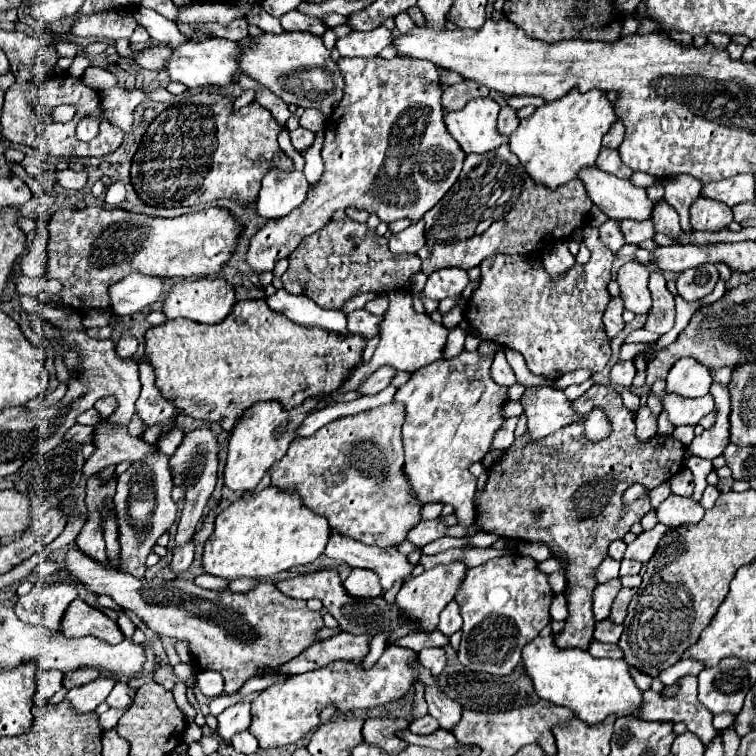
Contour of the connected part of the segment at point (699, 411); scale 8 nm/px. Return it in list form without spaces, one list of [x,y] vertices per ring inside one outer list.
[[[656,380],[650,392],[660,398],[662,410],[674,426],[696,426],[708,412],[714,410],[714,398],[710,394],[700,400],[686,400],[674,392],[668,392],[664,380]]]

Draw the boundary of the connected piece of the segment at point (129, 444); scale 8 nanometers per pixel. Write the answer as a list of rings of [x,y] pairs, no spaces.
[[[100,420],[100,424],[96,424],[94,446],[96,452],[86,460],[84,476],[90,476],[100,468],[120,462],[134,464],[156,452],[156,446],[146,444],[142,438],[132,438],[126,428],[110,426],[106,424],[106,420]]]

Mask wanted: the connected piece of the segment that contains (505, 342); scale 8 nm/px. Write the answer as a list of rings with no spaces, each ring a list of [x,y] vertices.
[[[594,226],[584,228],[584,244],[592,250],[590,260],[584,266],[576,262],[562,276],[550,276],[540,254],[494,254],[482,260],[480,286],[464,310],[470,330],[482,340],[518,350],[526,358],[528,370],[548,380],[580,368],[600,372],[610,360],[602,314],[610,300],[606,286],[614,254],[600,242]]]

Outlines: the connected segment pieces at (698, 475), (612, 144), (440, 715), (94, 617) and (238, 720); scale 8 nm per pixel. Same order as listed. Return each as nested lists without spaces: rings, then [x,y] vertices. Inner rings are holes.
[[[692,456],[690,462],[688,462],[688,468],[692,470],[694,480],[696,480],[696,482],[694,482],[694,484],[696,484],[696,490],[694,490],[692,498],[694,498],[694,500],[700,500],[704,488],[708,486],[708,484],[706,484],[706,476],[708,476],[708,472],[712,470],[712,462],[706,460],[706,458],[696,458],[696,456]]]
[[[618,118],[612,124],[612,128],[608,130],[608,134],[602,138],[602,146],[606,146],[606,148],[618,148],[622,144],[622,140],[624,140],[624,124]]]
[[[420,668],[418,680],[422,680],[426,684],[426,702],[428,702],[430,716],[434,716],[438,720],[440,728],[446,728],[452,732],[454,724],[460,722],[462,706],[458,702],[446,698],[436,686],[436,676],[430,676],[430,672],[426,672],[424,668]]]
[[[74,600],[70,610],[66,610],[66,620],[62,620],[62,634],[70,638],[92,634],[100,640],[106,640],[108,644],[118,644],[124,640],[124,634],[120,634],[120,628],[114,620],[82,600]]]
[[[238,702],[218,716],[218,732],[224,740],[232,740],[238,732],[250,728],[250,702]]]

